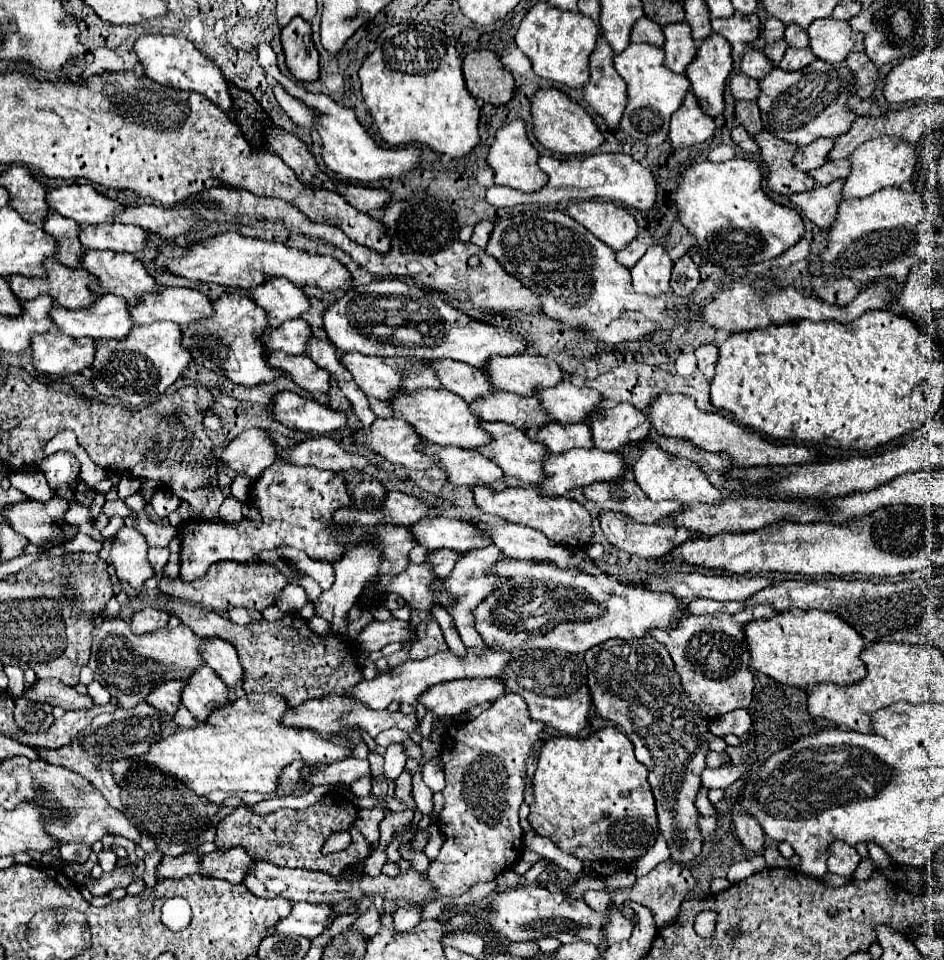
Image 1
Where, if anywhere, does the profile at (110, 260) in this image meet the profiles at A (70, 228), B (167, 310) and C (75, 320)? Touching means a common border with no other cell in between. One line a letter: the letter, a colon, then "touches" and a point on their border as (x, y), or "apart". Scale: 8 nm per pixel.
A: touches (80, 258)
B: touches (143, 296)
C: touches (116, 295)

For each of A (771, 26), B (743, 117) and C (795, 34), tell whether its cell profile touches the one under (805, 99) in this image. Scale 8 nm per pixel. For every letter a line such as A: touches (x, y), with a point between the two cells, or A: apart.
A: apart
B: touches (760, 114)
C: apart

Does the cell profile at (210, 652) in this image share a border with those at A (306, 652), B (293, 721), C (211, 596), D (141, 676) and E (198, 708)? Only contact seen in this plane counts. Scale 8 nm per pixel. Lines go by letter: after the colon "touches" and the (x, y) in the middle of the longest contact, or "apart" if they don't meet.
A: touches (234, 649)
B: apart
C: apart
D: touches (199, 653)
E: touches (216, 675)

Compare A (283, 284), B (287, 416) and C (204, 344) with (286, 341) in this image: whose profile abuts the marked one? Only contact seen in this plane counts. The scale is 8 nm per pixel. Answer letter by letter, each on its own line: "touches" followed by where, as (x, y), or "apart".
A: touches (283, 321)
B: apart
C: touches (260, 338)

